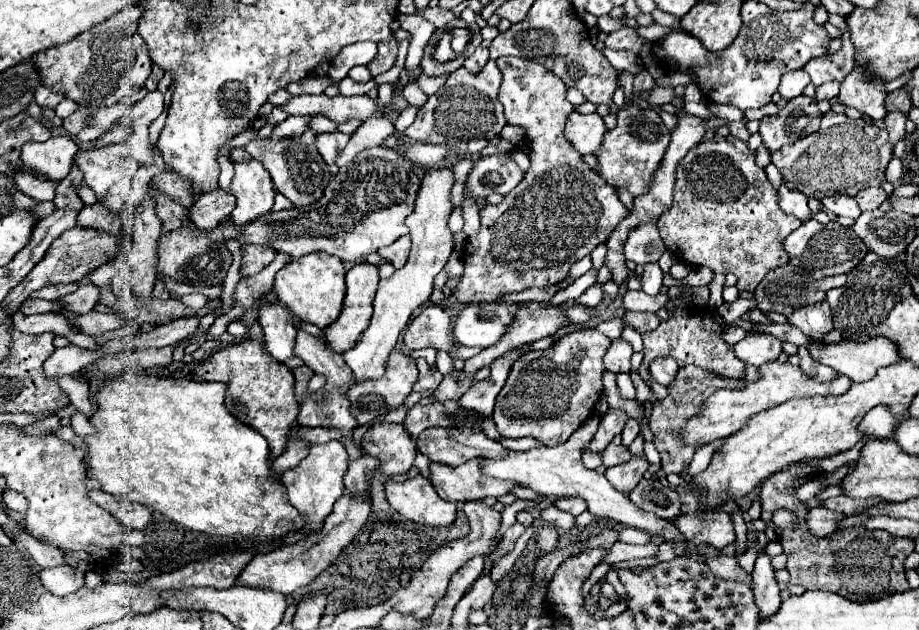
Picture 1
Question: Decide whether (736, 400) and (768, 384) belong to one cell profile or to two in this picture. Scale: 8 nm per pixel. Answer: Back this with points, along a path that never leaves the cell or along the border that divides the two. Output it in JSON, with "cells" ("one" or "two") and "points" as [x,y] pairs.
{"cells":"one","points":[[752,393]]}

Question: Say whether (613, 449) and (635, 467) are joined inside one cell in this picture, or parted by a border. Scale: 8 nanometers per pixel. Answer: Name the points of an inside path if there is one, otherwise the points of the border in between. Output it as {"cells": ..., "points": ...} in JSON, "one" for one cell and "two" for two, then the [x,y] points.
{"cells":"two","points":[[607,469],[611,468],[612,466],[617,466],[618,464],[626,463],[633,456]]}

